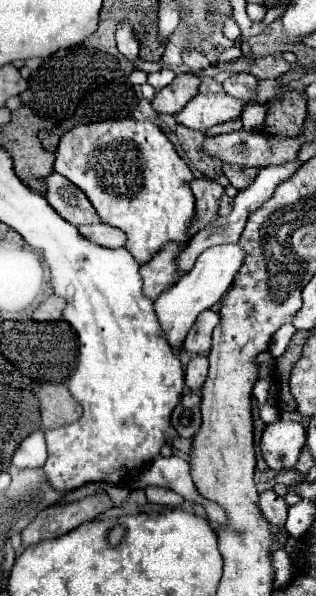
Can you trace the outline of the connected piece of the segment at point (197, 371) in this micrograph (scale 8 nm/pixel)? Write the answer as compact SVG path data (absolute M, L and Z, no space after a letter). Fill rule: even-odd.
M192 357L188 367L186 367L186 385L196 391L202 387L202 383L206 381L206 375L208 375L208 357Z

